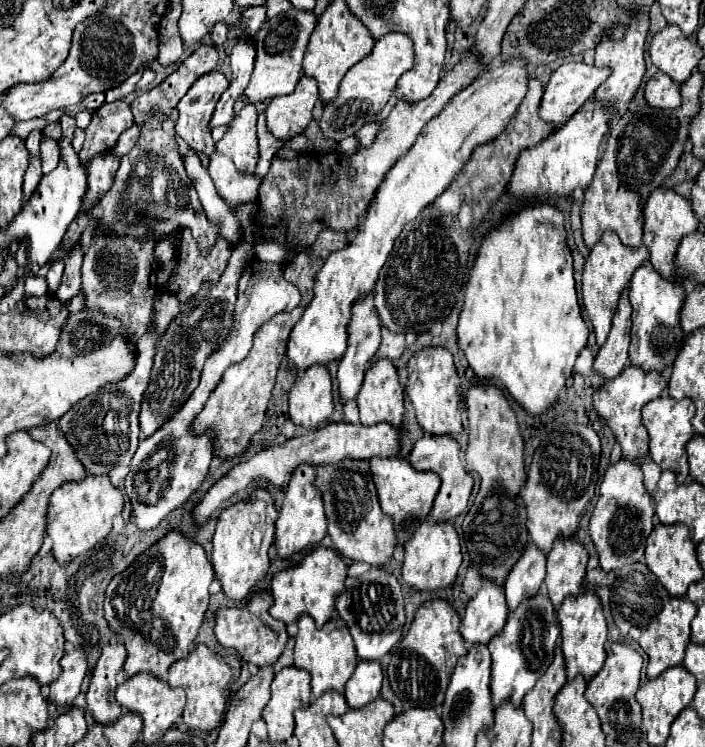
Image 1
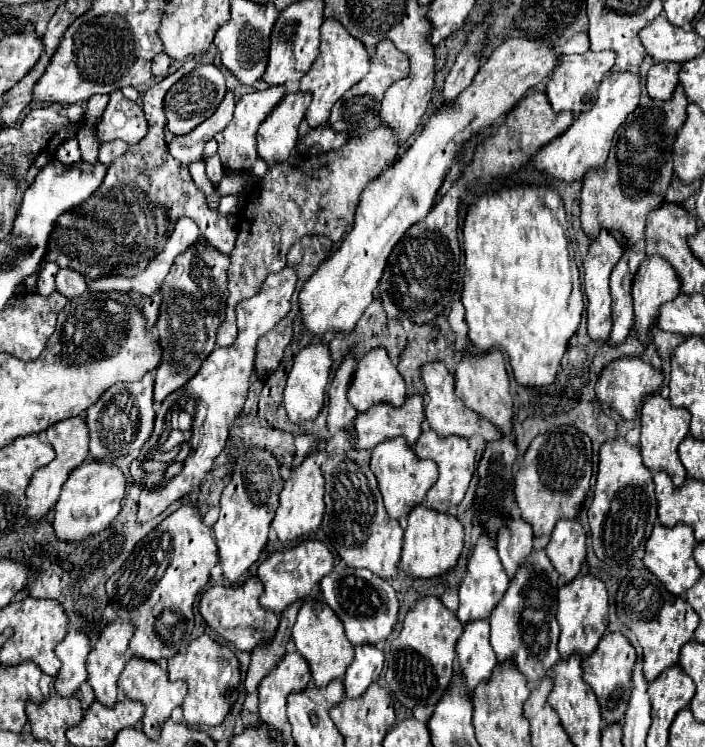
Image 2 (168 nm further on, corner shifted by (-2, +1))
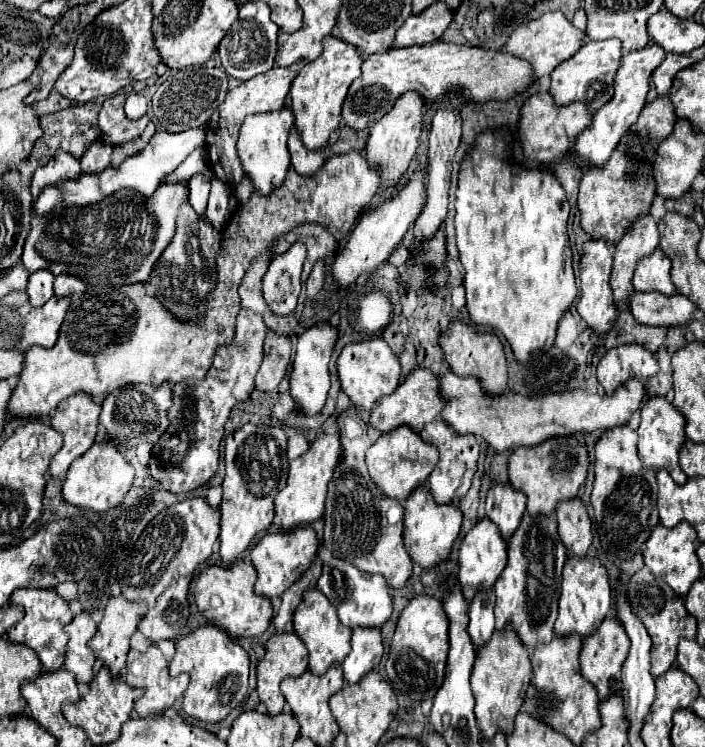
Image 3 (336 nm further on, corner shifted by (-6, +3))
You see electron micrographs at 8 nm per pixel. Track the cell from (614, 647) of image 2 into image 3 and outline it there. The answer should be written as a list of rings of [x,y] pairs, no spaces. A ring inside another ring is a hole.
[[[608,616],[602,622],[602,626],[590,638],[584,640],[584,646],[580,652],[580,670],[582,670],[582,676],[594,684],[602,702],[622,692],[622,686],[620,686],[622,684],[622,664],[626,662],[628,650],[630,650],[630,640],[626,638],[622,624],[614,620],[612,616]]]

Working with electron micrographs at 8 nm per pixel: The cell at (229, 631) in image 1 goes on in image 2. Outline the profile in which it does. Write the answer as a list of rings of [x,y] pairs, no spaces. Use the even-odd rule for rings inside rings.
[[[256,576],[234,586],[210,586],[200,596],[198,612],[202,614],[204,624],[220,638],[234,644],[242,652],[252,652],[260,642],[270,640],[278,626],[278,616],[270,610],[264,610],[258,602],[262,590],[264,586]]]

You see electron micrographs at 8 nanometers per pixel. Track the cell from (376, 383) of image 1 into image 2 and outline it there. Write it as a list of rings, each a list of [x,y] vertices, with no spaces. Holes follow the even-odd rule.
[[[374,348],[356,362],[348,388],[348,402],[358,412],[366,412],[372,404],[378,402],[402,406],[404,398],[404,378],[390,362],[384,348]]]

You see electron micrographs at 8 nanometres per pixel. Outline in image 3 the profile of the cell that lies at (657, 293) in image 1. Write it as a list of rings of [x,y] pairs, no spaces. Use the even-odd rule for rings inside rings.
[[[656,248],[650,256],[638,262],[632,284],[636,292],[662,292],[672,296],[676,288],[670,280],[670,258],[666,258],[666,254]]]

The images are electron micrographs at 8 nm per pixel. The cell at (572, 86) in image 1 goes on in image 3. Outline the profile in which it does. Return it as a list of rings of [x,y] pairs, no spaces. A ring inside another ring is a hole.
[[[608,38],[602,42],[584,44],[574,56],[564,60],[552,72],[550,94],[558,106],[566,106],[570,102],[582,102],[592,114],[604,106],[614,94],[614,74],[618,70],[618,62],[622,56],[622,44],[616,38]]]

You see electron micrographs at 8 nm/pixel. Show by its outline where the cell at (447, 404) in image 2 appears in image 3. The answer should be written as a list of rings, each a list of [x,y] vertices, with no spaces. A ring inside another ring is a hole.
[[[446,372],[440,378],[440,394],[444,400],[442,420],[452,426],[458,434],[476,434],[482,436],[496,452],[514,450],[516,446],[534,446],[544,442],[550,436],[566,436],[574,432],[592,432],[608,430],[620,424],[626,424],[632,412],[640,406],[646,396],[642,382],[630,382],[616,390],[616,394],[590,394],[584,390],[568,390],[560,394],[548,394],[544,398],[528,400],[512,392],[496,398],[488,398],[478,380],[460,378],[454,372]]]

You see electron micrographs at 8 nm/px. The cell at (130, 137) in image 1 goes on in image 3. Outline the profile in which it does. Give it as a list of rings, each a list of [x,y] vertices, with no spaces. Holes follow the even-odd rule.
[[[96,140],[88,152],[80,158],[82,162],[82,172],[102,172],[104,168],[110,166],[110,160],[112,160],[112,146],[106,144],[106,142],[100,142]]]

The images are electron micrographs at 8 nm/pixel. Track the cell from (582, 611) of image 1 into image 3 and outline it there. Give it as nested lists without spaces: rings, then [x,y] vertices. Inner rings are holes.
[[[568,558],[564,566],[560,610],[558,610],[558,622],[554,626],[554,634],[562,638],[576,632],[582,638],[586,638],[600,628],[610,608],[612,608],[612,586],[606,568],[594,558]]]

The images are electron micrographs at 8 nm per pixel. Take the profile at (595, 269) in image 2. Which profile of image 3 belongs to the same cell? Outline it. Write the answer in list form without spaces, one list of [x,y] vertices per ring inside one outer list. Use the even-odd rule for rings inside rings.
[[[590,240],[584,244],[584,254],[580,258],[580,300],[578,300],[578,312],[582,316],[582,320],[588,324],[590,330],[594,330],[596,334],[606,334],[608,330],[612,330],[616,318],[618,318],[618,310],[612,302],[612,288],[608,288],[608,280],[610,280],[610,270],[612,270],[612,250],[608,248],[606,240]]]

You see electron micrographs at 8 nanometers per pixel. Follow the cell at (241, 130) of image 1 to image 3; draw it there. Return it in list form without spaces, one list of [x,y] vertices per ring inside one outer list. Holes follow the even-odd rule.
[[[296,62],[294,66],[288,66],[284,70],[268,70],[266,74],[260,74],[258,78],[250,78],[248,82],[242,82],[238,88],[230,90],[226,94],[226,100],[222,102],[222,106],[218,106],[218,126],[216,126],[216,132],[214,132],[214,144],[218,146],[218,152],[220,152],[220,162],[226,170],[226,178],[228,182],[232,184],[238,184],[240,178],[244,176],[244,170],[242,170],[242,164],[234,164],[234,152],[236,152],[236,140],[238,140],[238,130],[244,122],[244,118],[248,114],[260,114],[260,112],[272,112],[272,110],[280,110],[284,106],[284,100],[288,96],[288,90],[290,90],[290,84],[292,80],[296,78],[296,74],[300,72],[304,62]]]

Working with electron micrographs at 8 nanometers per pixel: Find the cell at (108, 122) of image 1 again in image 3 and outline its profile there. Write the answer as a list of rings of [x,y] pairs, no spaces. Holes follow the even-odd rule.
[[[118,92],[112,98],[106,98],[100,110],[100,118],[98,118],[100,138],[112,146],[134,142],[150,122],[148,116],[130,120],[124,112],[124,102],[126,102],[126,94]]]

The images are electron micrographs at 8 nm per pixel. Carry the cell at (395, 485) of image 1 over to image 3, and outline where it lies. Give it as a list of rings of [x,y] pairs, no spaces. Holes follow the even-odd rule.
[[[400,426],[398,430],[392,430],[388,434],[382,434],[368,450],[366,464],[370,470],[370,476],[380,486],[380,490],[394,500],[404,502],[418,486],[426,484],[428,476],[438,464],[438,450],[434,446],[422,442],[422,438],[410,430],[408,426]]]

